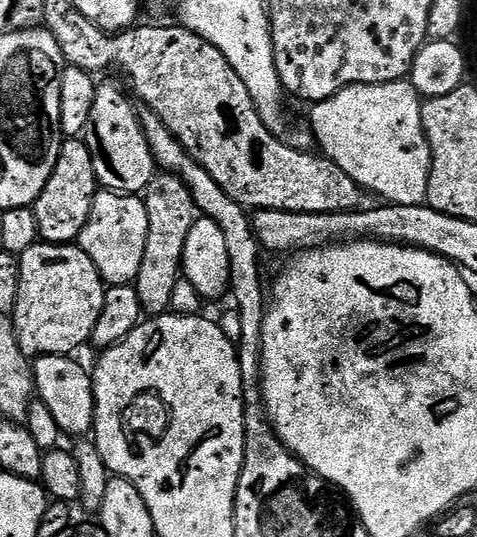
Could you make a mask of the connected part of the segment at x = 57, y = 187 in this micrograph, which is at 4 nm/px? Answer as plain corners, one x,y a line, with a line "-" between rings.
67,139
59,146
53,175
45,183
33,206
39,241
49,245
70,245
78,242
81,231
91,214
97,182
93,171
93,157
89,155
86,140

